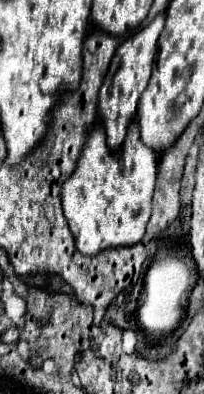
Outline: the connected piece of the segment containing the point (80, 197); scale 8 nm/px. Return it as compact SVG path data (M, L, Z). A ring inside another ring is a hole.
M136 120L130 122L126 142L116 152L108 148L102 124L90 128L78 166L62 186L64 216L76 238L76 248L82 254L96 256L106 248L136 244L144 238L150 218L156 170L158 154L140 142L140 128Z

